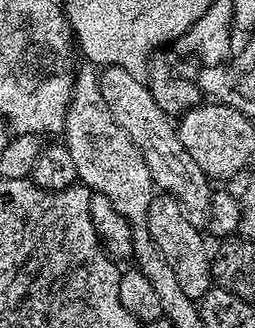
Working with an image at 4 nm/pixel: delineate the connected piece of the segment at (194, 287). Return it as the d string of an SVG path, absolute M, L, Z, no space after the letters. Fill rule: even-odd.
M163 192L153 197L148 209L148 231L152 233L152 239L156 241L156 247L160 249L164 259L174 268L178 284L182 284L182 292L186 292L186 296L194 300L199 300L214 285L212 258L210 246L208 250L199 228L191 221L195 222L177 198Z

